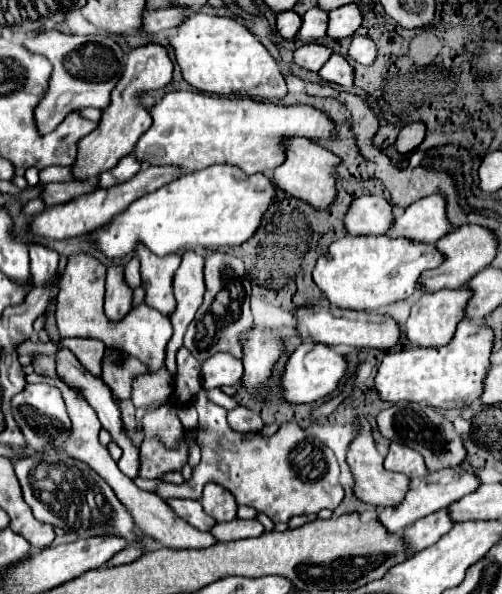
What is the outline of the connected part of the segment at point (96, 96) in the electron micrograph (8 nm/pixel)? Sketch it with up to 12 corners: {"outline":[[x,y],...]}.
{"outline":[[49,30],[23,44],[53,64],[41,134],[103,110],[125,56],[107,34]]}

